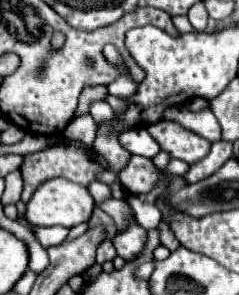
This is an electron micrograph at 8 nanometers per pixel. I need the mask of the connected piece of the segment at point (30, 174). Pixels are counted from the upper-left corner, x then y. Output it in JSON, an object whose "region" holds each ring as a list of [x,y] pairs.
{"region":[[[62,139],[58,145],[54,145],[50,149],[24,155],[24,161],[22,161],[20,171],[22,171],[22,177],[24,177],[22,203],[28,203],[30,197],[34,195],[34,191],[38,189],[38,185],[44,183],[44,181],[48,181],[48,179],[64,177],[64,179],[68,179],[72,183],[78,183],[82,187],[88,187],[92,181],[98,179],[98,173],[104,173],[106,169],[94,159],[94,153],[92,153],[92,149],[88,145],[84,145],[80,141],[74,141],[74,139]]]}

